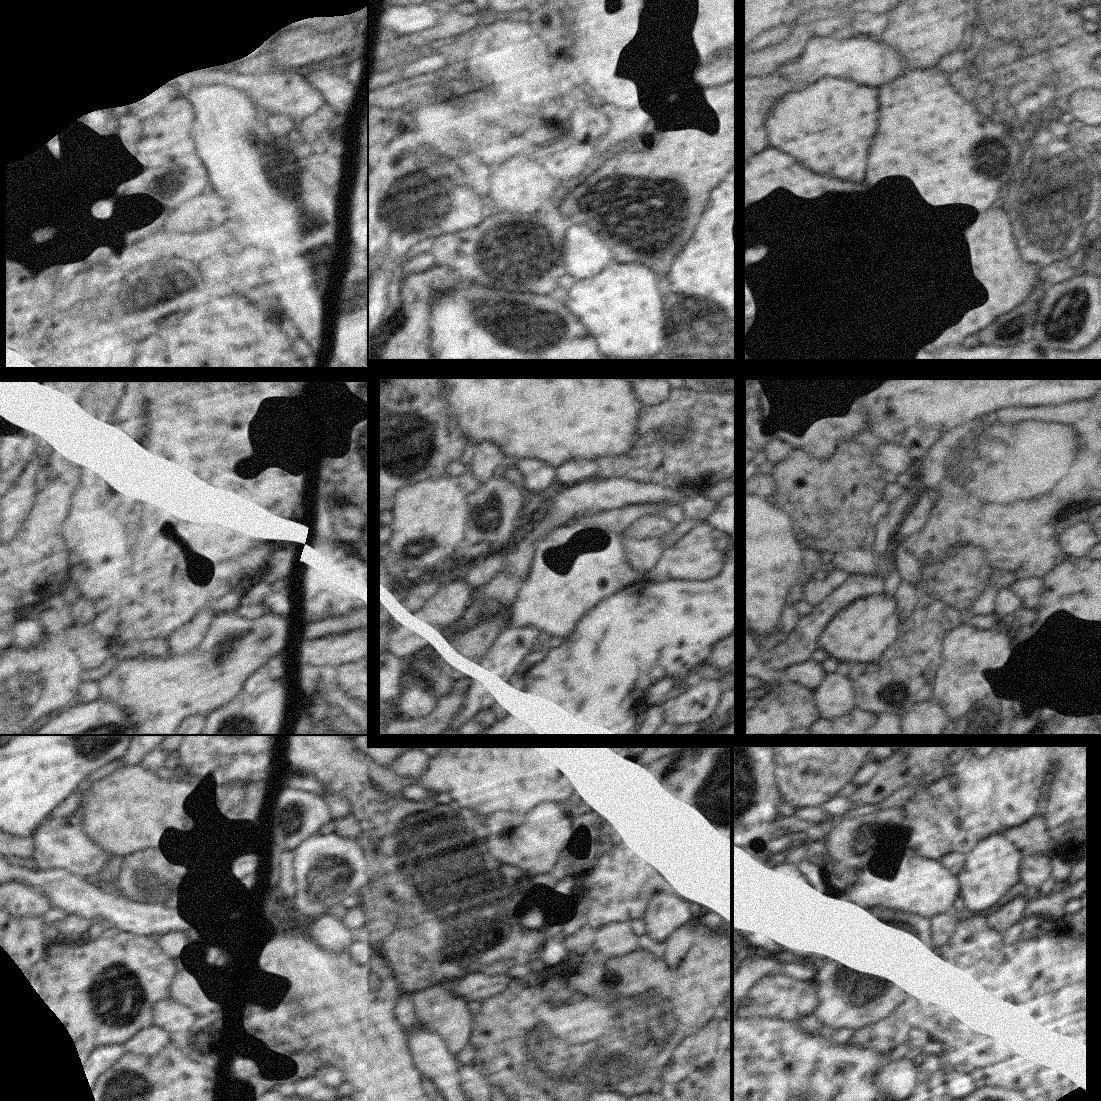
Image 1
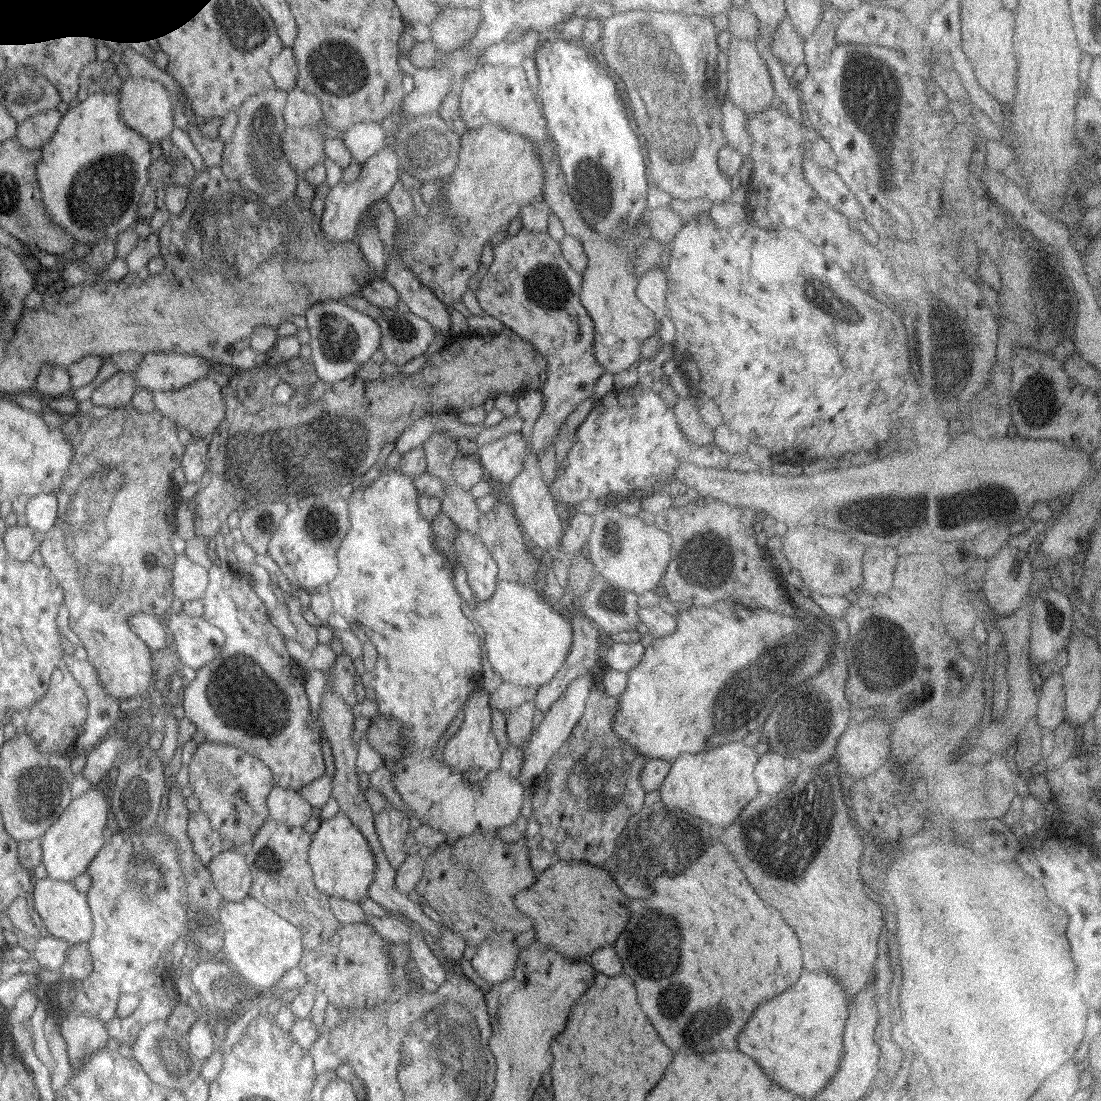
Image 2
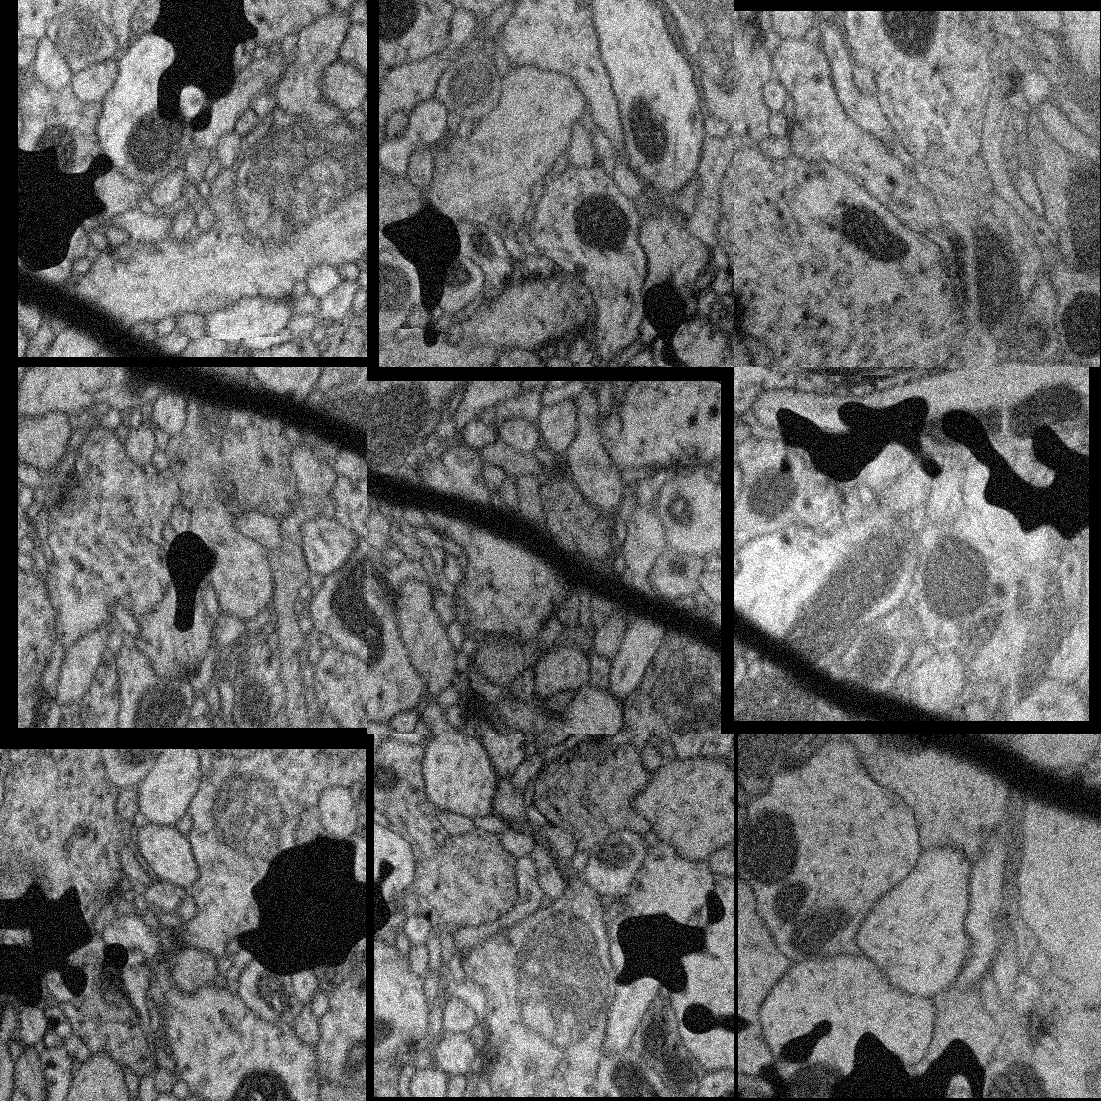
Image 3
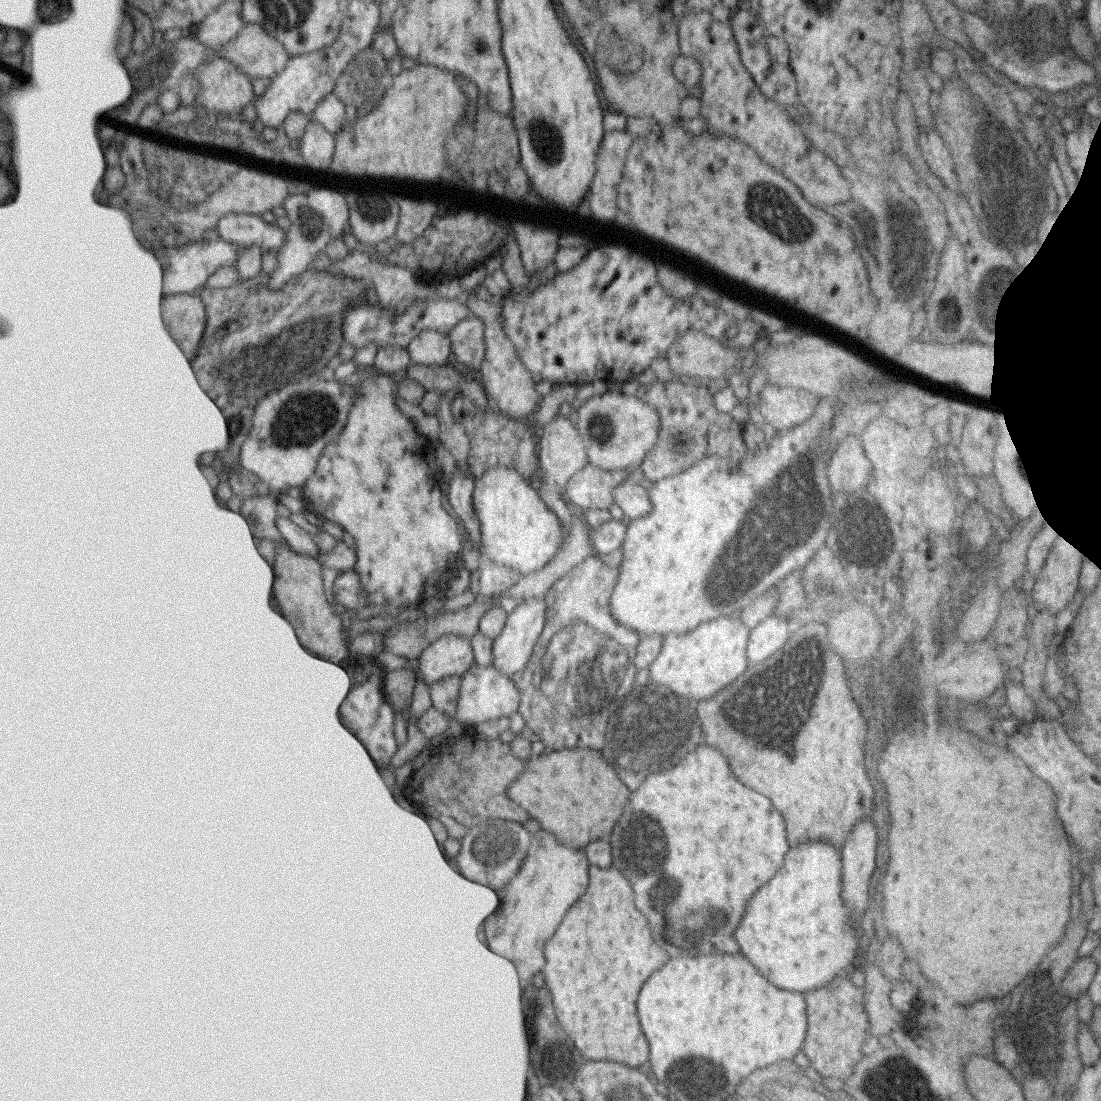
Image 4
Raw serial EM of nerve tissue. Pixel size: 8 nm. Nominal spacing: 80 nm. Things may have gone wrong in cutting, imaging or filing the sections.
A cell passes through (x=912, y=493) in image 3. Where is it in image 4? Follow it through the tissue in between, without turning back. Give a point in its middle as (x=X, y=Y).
(x=783, y=409)

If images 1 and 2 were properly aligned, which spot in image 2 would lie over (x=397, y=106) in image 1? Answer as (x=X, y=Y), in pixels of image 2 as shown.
(x=975, y=671)

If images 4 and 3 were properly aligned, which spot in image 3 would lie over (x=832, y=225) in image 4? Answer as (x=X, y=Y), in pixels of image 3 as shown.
(x=920, y=244)

